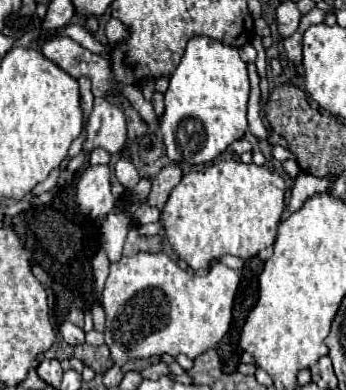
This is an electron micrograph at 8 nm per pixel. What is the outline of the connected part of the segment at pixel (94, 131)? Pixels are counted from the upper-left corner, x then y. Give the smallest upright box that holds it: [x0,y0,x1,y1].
[84,99,126,155]

